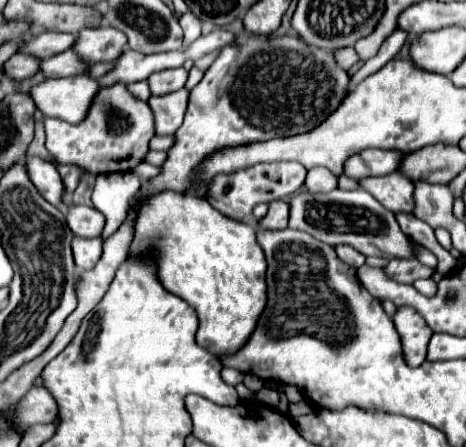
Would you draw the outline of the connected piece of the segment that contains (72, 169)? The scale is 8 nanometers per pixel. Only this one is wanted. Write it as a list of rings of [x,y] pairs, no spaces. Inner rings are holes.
[[[55,163],[55,167],[57,167],[57,171],[63,179],[63,185],[65,185],[65,203],[69,203],[71,193],[75,191],[77,181],[81,179],[81,173],[85,173],[85,171],[81,167],[75,167],[75,165],[57,165]]]

